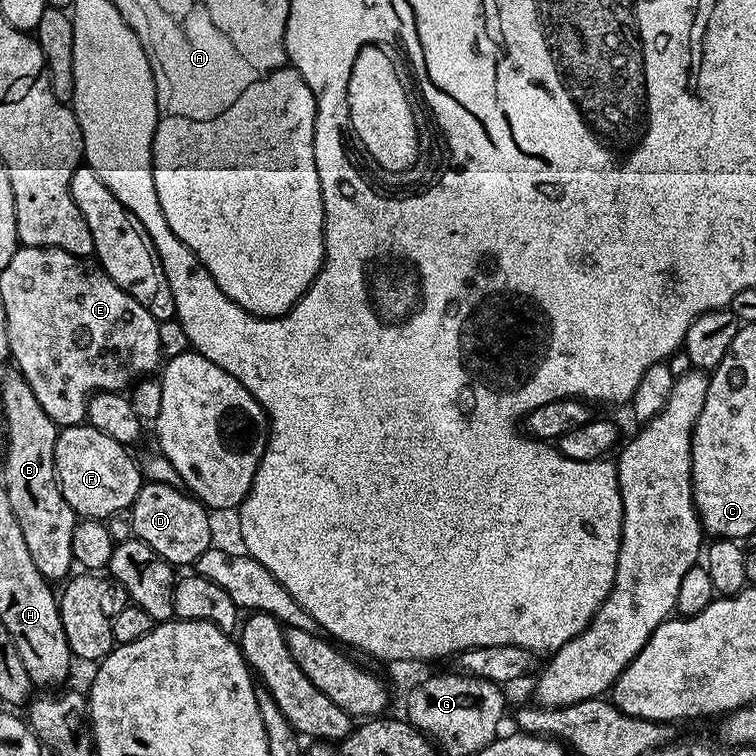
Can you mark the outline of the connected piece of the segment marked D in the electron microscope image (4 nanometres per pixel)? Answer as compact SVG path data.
M141 483L138 498L134 498L130 509L135 539L146 542L167 564L195 565L196 559L205 550L213 547L212 520L209 509L195 496L174 486Z

